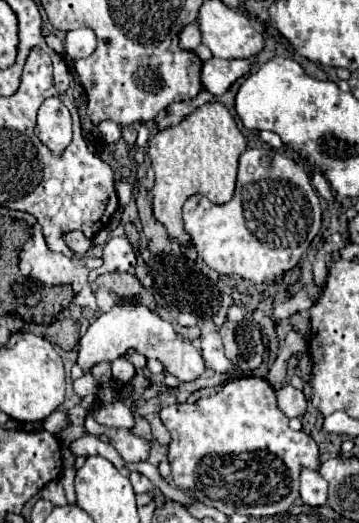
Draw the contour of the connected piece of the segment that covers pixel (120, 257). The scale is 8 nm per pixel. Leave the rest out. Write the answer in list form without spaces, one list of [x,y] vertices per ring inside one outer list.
[[[112,237],[102,251],[102,259],[104,265],[89,273],[89,281],[92,286],[94,280],[102,274],[112,273],[112,271],[120,271],[120,273],[128,273],[134,269],[136,265],[136,253],[132,249],[132,245],[128,243],[128,239],[122,237]]]

